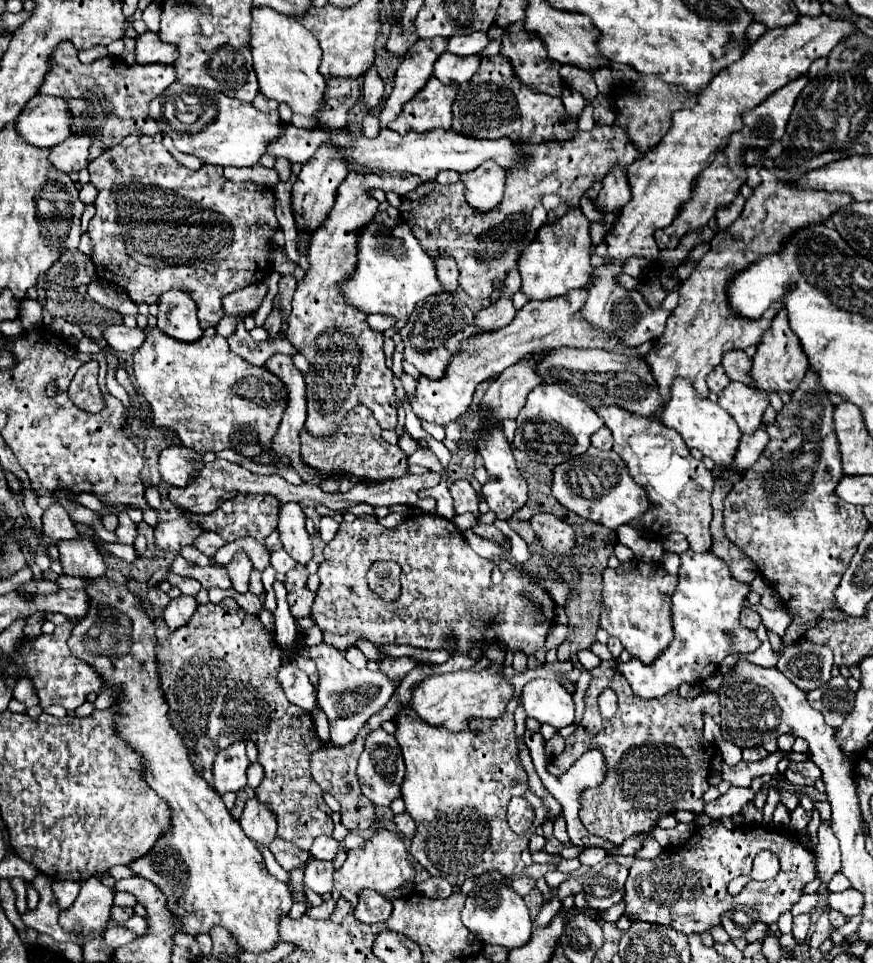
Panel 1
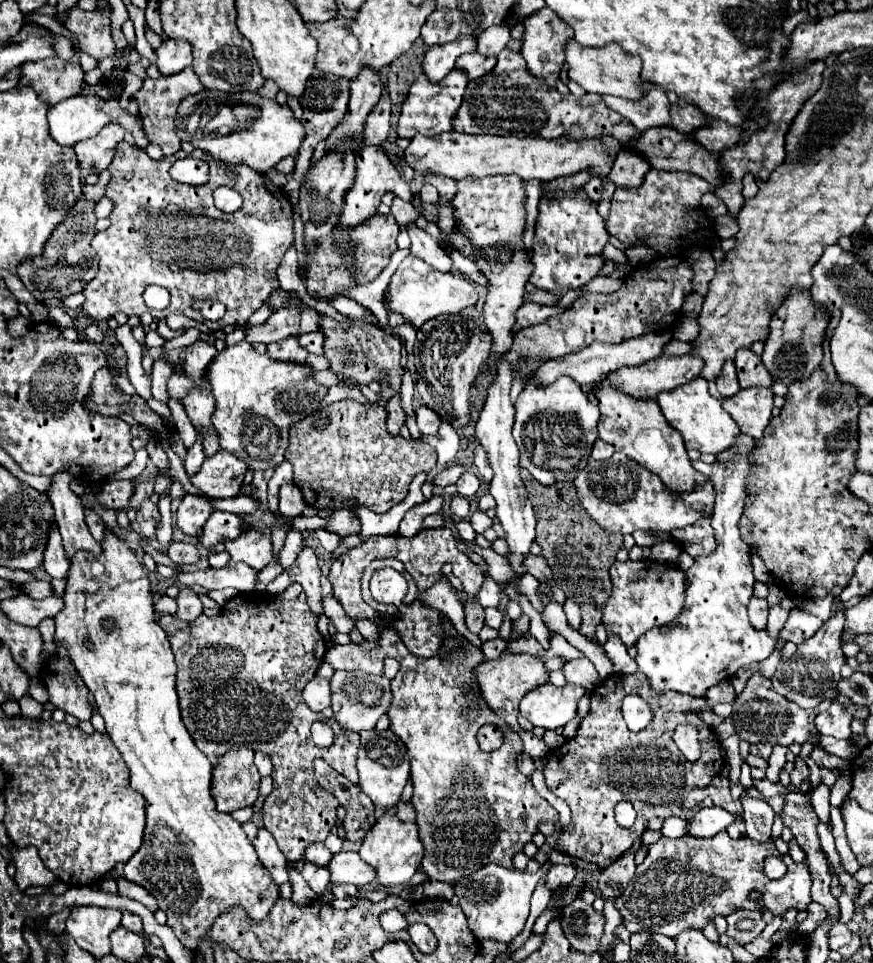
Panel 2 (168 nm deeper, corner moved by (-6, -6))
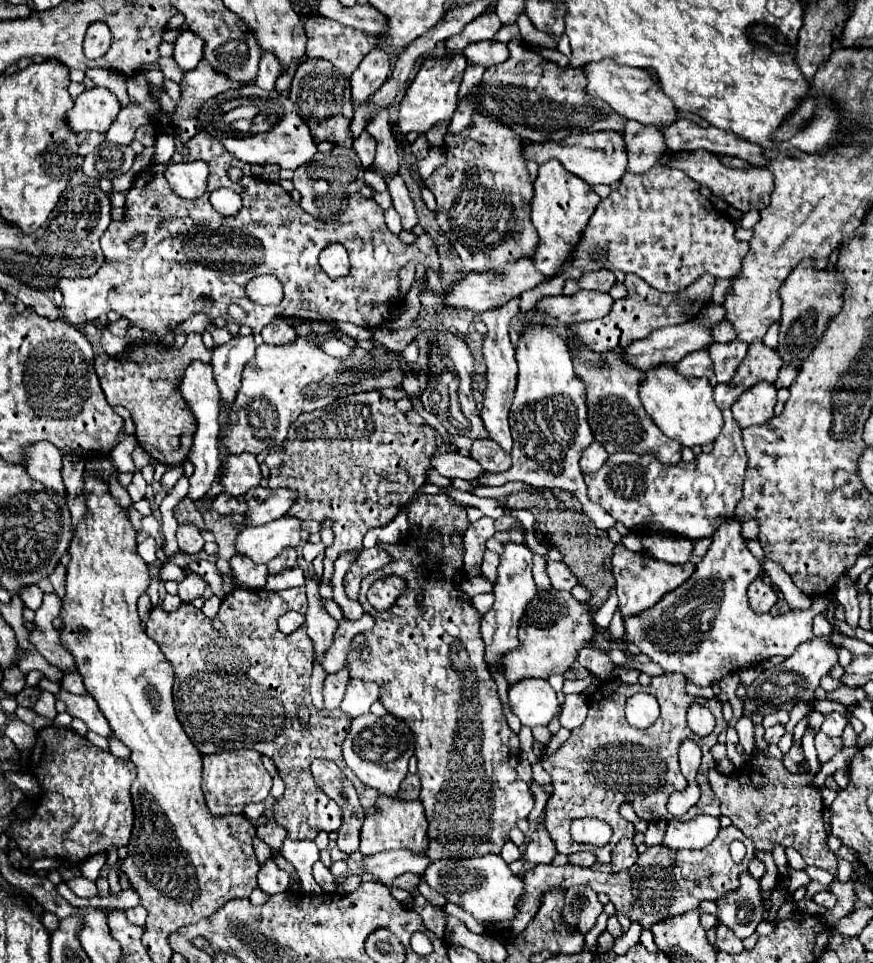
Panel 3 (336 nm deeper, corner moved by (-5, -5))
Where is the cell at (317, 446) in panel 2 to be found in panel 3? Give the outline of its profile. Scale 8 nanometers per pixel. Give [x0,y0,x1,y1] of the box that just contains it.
[265,391,437,585]

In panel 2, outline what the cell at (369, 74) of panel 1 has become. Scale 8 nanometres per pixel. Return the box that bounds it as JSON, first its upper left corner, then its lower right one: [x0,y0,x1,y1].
[364,90,390,144]

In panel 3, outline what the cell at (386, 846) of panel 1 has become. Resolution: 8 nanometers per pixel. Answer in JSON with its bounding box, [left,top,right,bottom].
[361,797,429,855]

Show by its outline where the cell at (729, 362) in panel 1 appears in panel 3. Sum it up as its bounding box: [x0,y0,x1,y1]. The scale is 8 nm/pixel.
[729,341,781,393]

